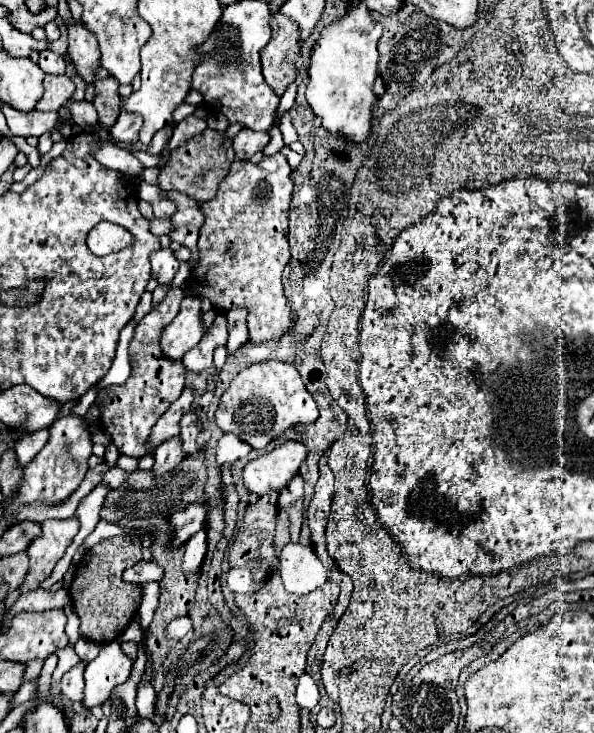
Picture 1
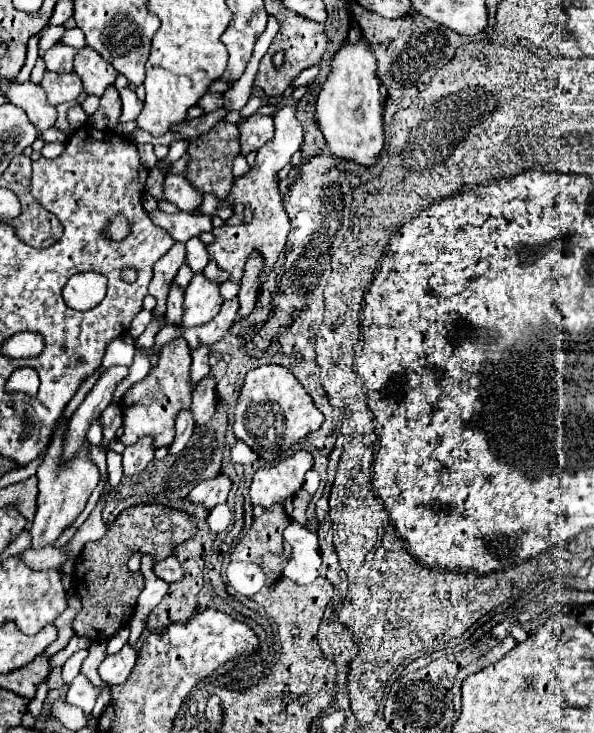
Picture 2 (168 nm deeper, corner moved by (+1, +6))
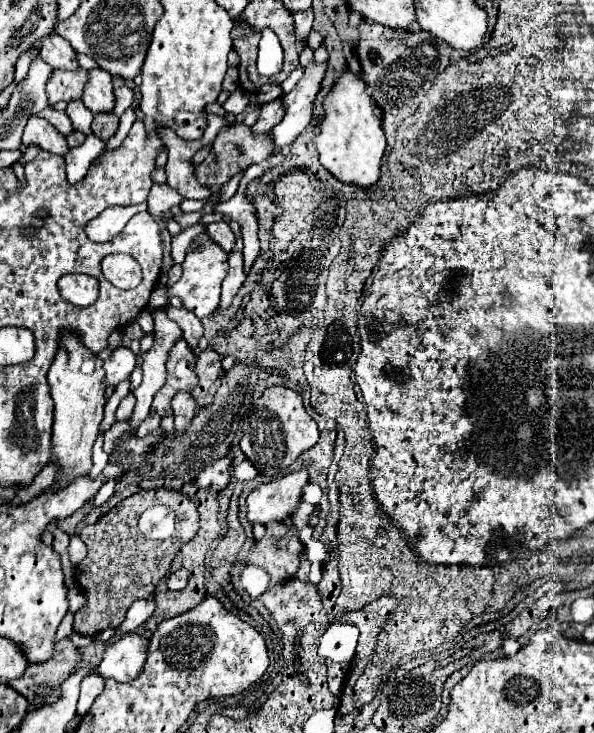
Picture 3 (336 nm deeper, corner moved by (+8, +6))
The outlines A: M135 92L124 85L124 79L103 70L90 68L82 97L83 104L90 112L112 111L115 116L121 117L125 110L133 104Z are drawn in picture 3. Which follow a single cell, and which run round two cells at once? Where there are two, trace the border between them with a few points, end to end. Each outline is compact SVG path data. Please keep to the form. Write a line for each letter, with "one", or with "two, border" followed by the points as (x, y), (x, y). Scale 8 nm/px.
A: two, border (113, 77), (114, 103), (112, 110)

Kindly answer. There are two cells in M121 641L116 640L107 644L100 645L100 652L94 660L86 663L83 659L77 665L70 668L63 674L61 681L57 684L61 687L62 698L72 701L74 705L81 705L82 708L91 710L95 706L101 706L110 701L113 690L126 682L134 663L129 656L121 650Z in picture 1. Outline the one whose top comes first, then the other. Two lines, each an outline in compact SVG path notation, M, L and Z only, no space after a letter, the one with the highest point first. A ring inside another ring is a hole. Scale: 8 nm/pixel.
M116 640L100 645L99 655L86 663L82 708L91 710L110 701L116 686L130 677L134 660L125 655L120 643Z
M80 659L80 662L73 666L73 668L70 668L68 672L65 672L61 681L57 683L61 687L62 698L72 701L74 705L80 705L82 703L85 687L85 668L86 661Z

